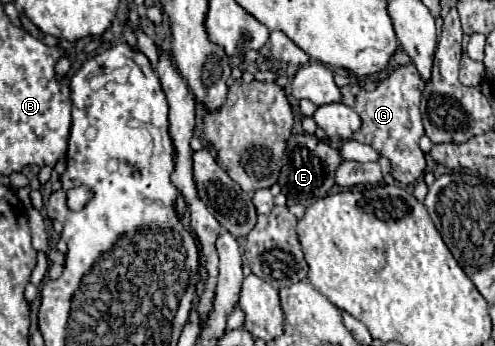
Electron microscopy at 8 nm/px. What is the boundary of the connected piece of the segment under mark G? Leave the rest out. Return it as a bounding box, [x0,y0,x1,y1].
[341,64,425,184]

